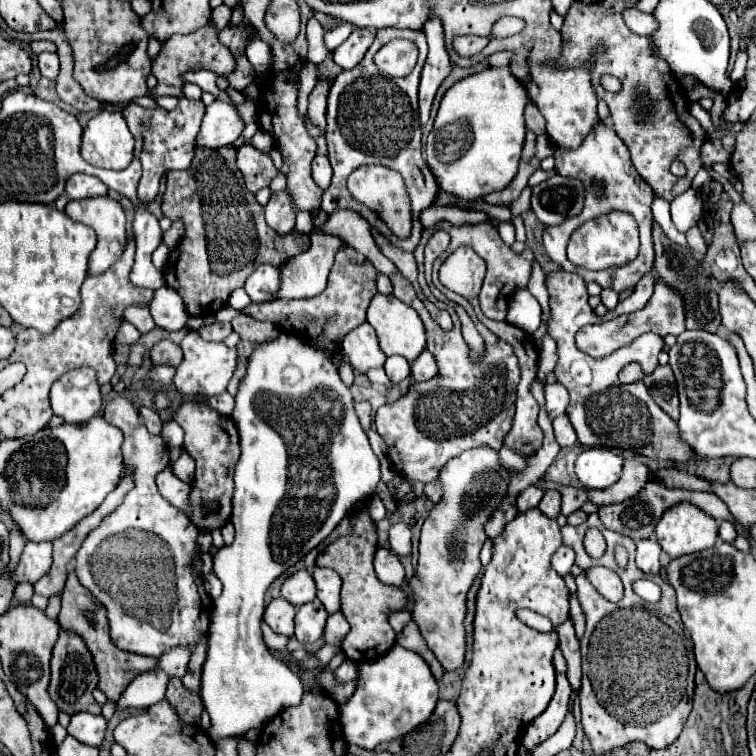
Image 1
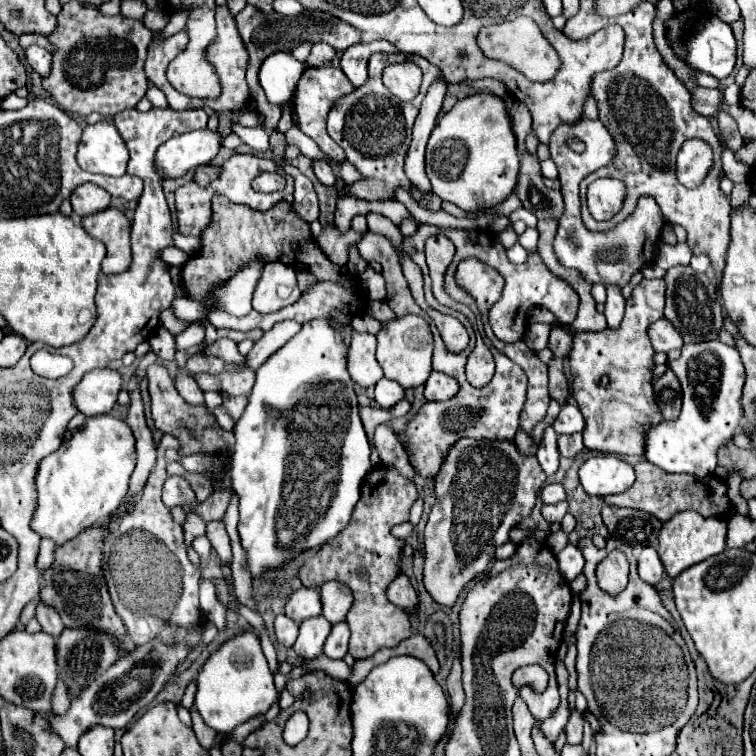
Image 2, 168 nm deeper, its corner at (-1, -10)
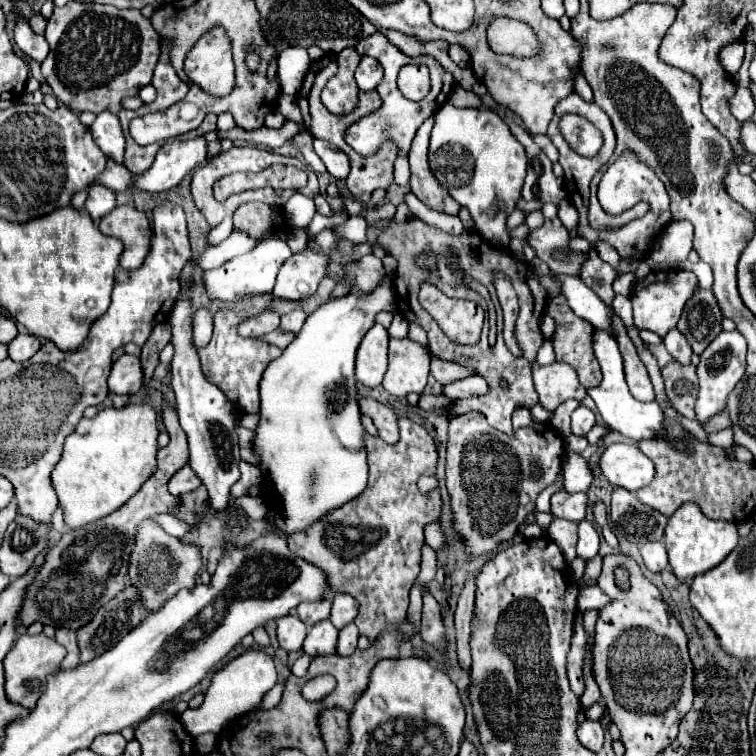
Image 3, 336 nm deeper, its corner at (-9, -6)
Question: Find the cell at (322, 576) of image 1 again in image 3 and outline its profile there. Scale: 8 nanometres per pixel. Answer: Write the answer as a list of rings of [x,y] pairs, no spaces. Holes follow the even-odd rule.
[[[336,594],[334,600],[332,600],[330,622],[340,630],[340,628],[344,628],[346,624],[350,624],[356,618],[356,612],[358,612],[358,604],[356,604],[356,600],[352,596]]]

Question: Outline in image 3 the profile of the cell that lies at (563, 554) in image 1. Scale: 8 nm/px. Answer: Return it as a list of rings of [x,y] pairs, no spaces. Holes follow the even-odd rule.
[[[582,520],[578,528],[578,558],[590,560],[598,554],[598,532],[594,530],[592,522]]]

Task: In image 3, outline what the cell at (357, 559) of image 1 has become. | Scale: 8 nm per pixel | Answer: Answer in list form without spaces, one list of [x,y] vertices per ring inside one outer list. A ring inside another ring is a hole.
[[[400,418],[400,440],[398,444],[390,446],[384,444],[380,438],[366,436],[366,450],[368,450],[368,466],[370,478],[364,494],[342,508],[330,512],[324,520],[310,526],[306,532],[294,534],[288,538],[288,548],[294,556],[316,564],[328,576],[328,588],[332,592],[348,592],[360,604],[360,612],[354,624],[360,630],[360,636],[366,636],[370,644],[380,638],[384,632],[396,630],[406,620],[408,610],[408,594],[420,574],[420,548],[424,544],[424,524],[436,522],[440,514],[440,492],[434,490],[428,496],[420,494],[416,482],[420,476],[434,476],[438,452],[434,446],[434,438],[420,426],[408,418]]]

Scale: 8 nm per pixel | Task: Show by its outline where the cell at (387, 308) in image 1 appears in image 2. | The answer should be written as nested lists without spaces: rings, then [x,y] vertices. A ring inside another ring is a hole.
[[[404,316],[390,320],[382,326],[378,332],[378,350],[376,350],[376,360],[382,366],[384,378],[398,382],[404,390],[408,388],[418,388],[422,386],[430,372],[432,372],[432,332],[428,328],[428,322],[420,316]]]

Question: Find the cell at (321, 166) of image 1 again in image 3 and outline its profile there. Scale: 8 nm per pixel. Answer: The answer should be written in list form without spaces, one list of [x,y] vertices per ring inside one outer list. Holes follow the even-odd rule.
[[[314,140],[314,152],[320,156],[320,160],[324,162],[324,166],[328,168],[328,172],[334,178],[346,178],[350,172],[350,164],[348,164],[348,156],[338,150],[336,146],[324,142],[324,140]]]

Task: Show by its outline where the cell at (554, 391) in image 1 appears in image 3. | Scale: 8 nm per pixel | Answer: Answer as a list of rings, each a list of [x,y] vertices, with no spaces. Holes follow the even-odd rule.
[[[578,406],[574,412],[572,412],[572,434],[576,436],[586,436],[592,426],[596,424],[596,418],[594,418],[594,412],[588,410],[586,406]]]

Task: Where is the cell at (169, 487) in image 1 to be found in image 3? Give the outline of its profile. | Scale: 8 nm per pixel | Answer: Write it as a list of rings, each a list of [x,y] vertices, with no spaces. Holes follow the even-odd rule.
[[[184,466],[180,468],[168,482],[168,490],[172,496],[182,496],[190,490],[196,490],[200,486],[200,478],[192,472],[190,466]]]

